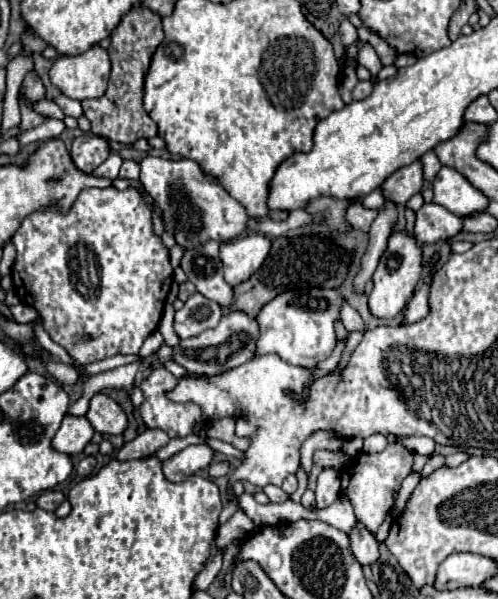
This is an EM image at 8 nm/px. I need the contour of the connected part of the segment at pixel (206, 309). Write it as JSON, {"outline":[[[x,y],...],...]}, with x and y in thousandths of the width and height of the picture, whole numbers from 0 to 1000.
{"outline":[[[392,487],[363,518],[351,521],[347,548],[359,564],[384,564],[404,558],[416,548],[432,548],[444,534],[448,514],[436,504],[408,497],[408,491]]]}

